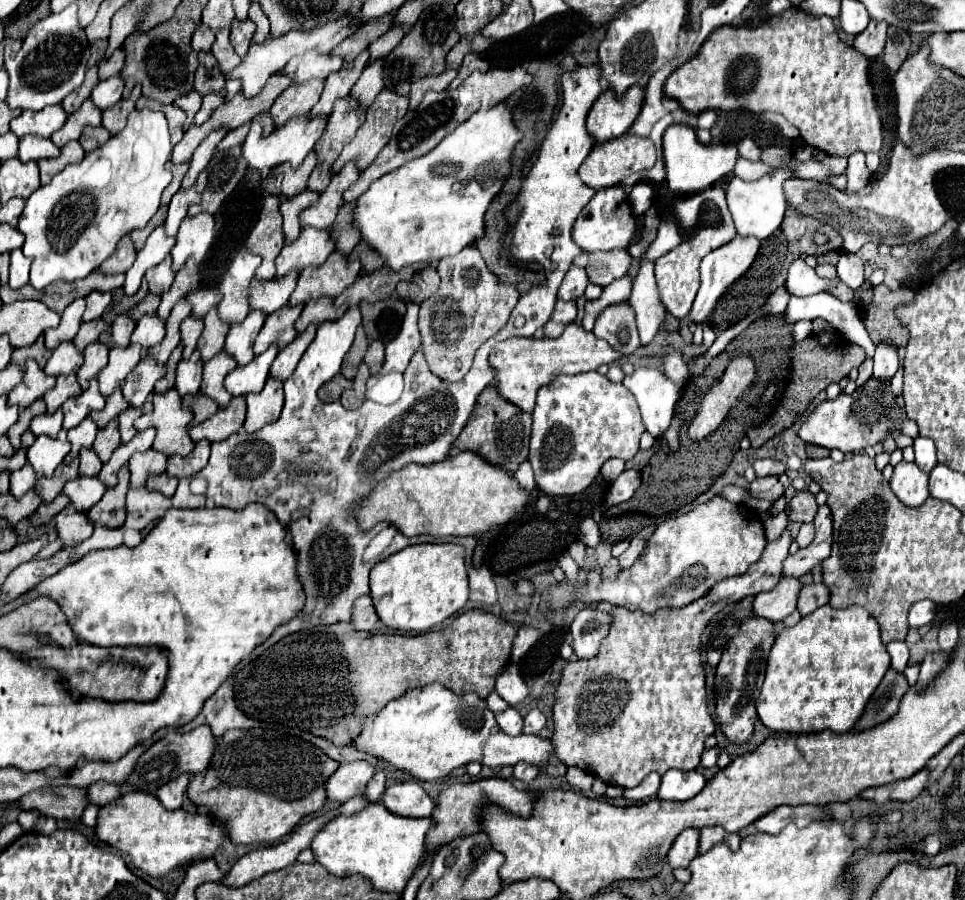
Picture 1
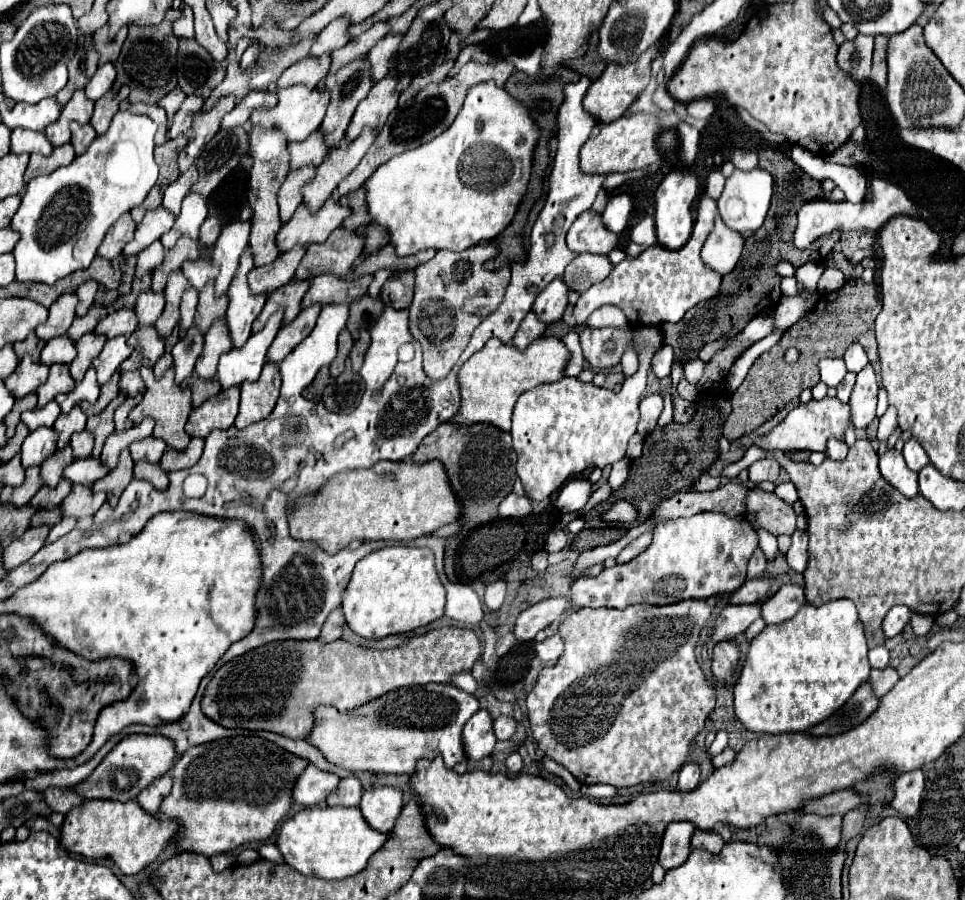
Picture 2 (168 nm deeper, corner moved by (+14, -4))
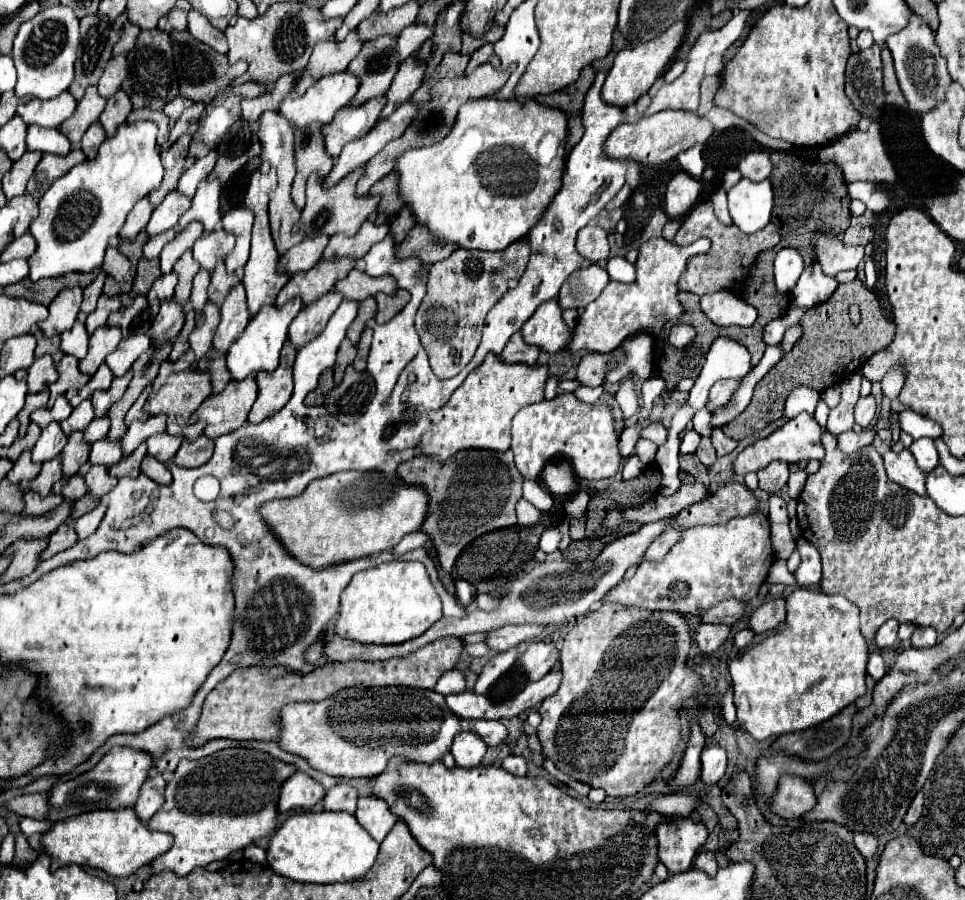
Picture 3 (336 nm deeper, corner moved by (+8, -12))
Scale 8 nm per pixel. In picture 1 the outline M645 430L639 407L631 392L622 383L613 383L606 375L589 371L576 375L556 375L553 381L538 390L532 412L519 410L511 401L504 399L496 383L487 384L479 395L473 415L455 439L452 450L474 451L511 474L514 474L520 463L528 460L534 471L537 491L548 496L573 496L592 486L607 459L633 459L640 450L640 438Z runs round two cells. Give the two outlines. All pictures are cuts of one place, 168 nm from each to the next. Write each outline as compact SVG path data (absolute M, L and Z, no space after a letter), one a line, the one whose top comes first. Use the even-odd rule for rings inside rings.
M598 371L556 375L553 381L540 387L532 411L528 461L534 471L537 491L548 496L582 493L592 486L607 459L633 459L640 450L640 438L645 430L635 398L622 383L613 383Z
M492 382L487 384L479 395L474 413L467 421L463 432L455 439L452 450L474 451L489 463L514 474L519 464L528 460L531 430L532 412L519 410L511 401L504 399L502 393L499 393L498 385Z

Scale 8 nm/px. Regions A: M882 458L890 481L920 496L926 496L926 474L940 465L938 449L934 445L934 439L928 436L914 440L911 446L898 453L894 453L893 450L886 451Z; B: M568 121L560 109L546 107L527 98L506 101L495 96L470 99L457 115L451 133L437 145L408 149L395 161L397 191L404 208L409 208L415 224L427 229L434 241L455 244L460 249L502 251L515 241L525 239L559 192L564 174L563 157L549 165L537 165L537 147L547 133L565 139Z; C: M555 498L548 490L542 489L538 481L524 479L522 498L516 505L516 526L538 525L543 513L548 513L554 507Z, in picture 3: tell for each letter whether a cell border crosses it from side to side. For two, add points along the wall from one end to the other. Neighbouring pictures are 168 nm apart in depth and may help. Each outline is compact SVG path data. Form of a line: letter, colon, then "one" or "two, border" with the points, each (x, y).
A: two, border (908, 447), (916, 464), (926, 473)
B: one
C: two, border (522, 498), (525, 498), (543, 512)

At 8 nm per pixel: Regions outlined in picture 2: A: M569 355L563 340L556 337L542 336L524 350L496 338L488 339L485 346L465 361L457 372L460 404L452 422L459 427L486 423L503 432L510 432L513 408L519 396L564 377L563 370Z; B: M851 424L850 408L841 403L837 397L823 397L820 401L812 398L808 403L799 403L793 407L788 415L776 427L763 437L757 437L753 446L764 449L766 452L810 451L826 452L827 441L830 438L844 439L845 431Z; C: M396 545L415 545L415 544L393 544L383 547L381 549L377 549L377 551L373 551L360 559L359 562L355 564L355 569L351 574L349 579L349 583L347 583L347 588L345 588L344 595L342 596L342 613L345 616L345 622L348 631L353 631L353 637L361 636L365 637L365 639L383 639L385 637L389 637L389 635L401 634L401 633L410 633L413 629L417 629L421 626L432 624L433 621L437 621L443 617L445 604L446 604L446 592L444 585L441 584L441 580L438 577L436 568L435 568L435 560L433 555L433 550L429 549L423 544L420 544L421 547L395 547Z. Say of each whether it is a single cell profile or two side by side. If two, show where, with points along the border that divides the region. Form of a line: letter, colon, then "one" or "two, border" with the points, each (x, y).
A: one
B: one
C: one

